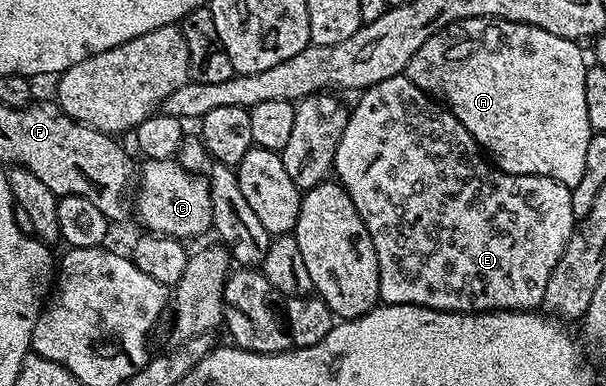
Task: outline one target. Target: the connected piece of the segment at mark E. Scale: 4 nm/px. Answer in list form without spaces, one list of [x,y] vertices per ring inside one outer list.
[[[404,74],[388,78],[361,93],[358,105],[349,113],[346,129],[338,143],[334,155],[333,175],[337,183],[346,189],[350,201],[354,204],[372,238],[372,246],[378,259],[380,274],[380,290],[378,295],[382,304],[415,304],[421,308],[434,308],[437,312],[528,312],[537,309],[544,298],[544,286],[548,286],[548,278],[560,262],[560,254],[574,233],[576,223],[572,214],[572,198],[570,189],[564,187],[547,176],[513,176],[502,171],[493,163],[486,164],[482,160],[483,149],[468,134],[460,121],[454,117],[449,108],[437,99],[431,98],[419,90]]]

